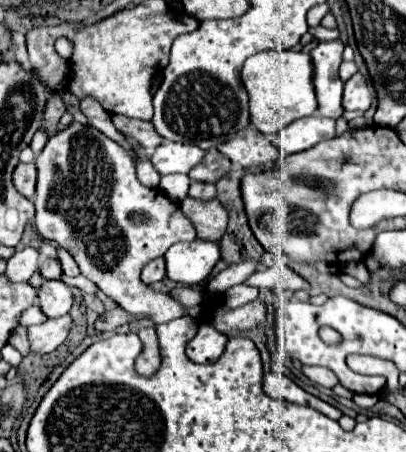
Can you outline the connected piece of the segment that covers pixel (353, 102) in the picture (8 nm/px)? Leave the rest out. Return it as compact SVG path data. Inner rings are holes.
M357 71L349 81L345 81L343 93L345 111L367 111L375 97L377 97L375 85L363 73Z

